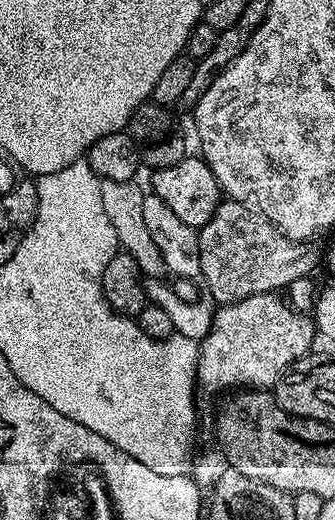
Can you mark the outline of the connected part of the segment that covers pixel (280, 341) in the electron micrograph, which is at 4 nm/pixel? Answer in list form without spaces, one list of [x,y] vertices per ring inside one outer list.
[[[278,293],[254,294],[240,302],[220,305],[214,311],[212,328],[199,342],[195,381],[202,393],[204,390],[222,395],[236,388],[274,387],[279,377],[298,363],[298,358],[306,356],[317,341],[314,321],[279,297]]]

